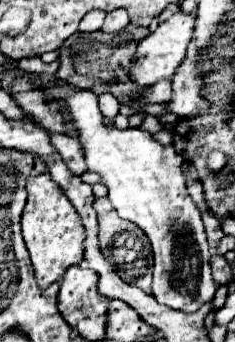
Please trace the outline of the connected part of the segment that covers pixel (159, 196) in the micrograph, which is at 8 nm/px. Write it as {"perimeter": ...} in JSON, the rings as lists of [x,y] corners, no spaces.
{"perimeter":[[[66,81],[46,83],[44,91],[64,95],[62,101],[66,105],[66,115],[80,139],[88,171],[102,177],[102,183],[108,187],[108,199],[118,211],[118,217],[142,227],[150,239],[154,253],[152,295],[156,301],[186,313],[194,313],[200,305],[212,301],[216,283],[210,269],[210,247],[200,211],[190,199],[186,177],[180,171],[180,165],[184,163],[182,151],[178,151],[174,143],[158,143],[152,133],[142,131],[140,127],[118,129],[106,125],[94,91],[80,91]]]}

